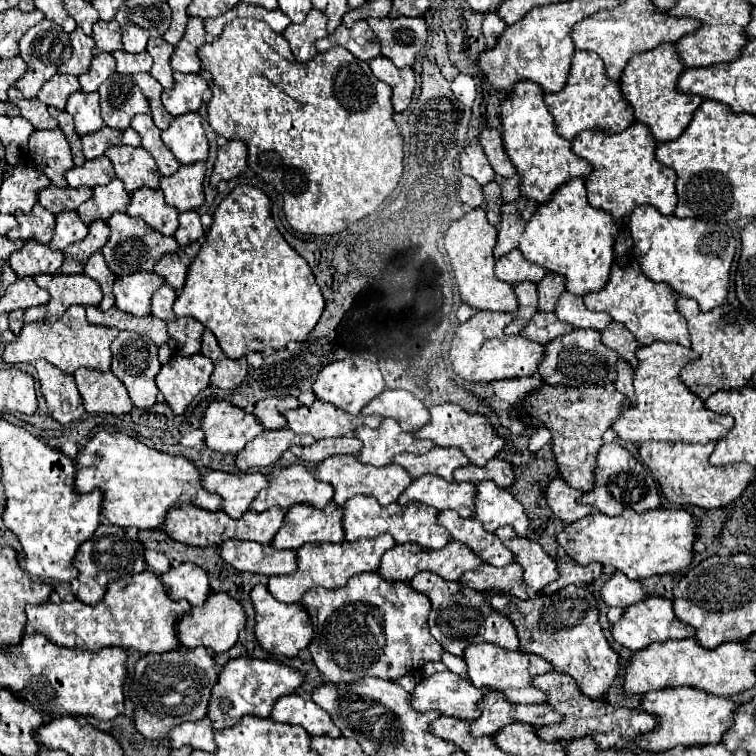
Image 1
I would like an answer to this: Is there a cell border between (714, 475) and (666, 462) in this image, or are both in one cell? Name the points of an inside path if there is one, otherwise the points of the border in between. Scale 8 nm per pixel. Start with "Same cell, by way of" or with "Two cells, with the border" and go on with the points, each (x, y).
Same cell, by way of (707, 473), (677, 466)

